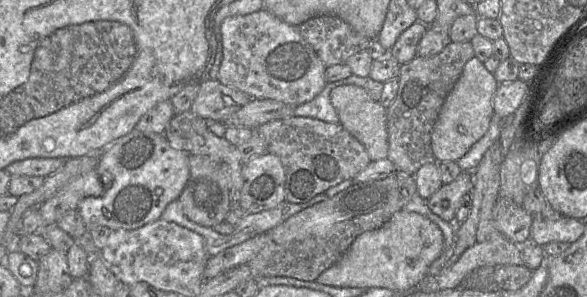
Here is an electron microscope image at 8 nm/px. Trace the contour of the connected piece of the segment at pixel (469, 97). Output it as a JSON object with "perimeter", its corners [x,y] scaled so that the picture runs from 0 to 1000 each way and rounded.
{"perimeter":[[[806,192],[761,320],[734,444],[734,498],[741,542],[777,545],[828,448],[840,377],[840,327],[850,279],[823,209]]]}

